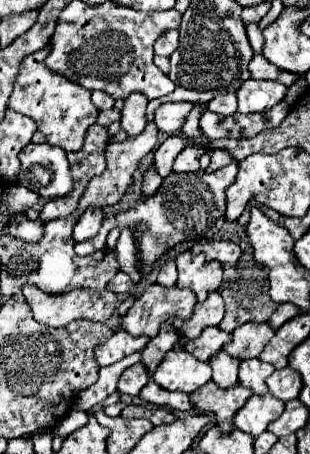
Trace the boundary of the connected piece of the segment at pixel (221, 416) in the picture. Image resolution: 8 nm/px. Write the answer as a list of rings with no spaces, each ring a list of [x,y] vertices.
[[[209,381],[199,391],[191,393],[191,403],[205,413],[213,413],[217,425],[221,425],[229,431],[235,427],[233,425],[235,413],[245,405],[245,401],[251,395],[253,395],[253,391],[243,385],[219,389],[213,381]]]

